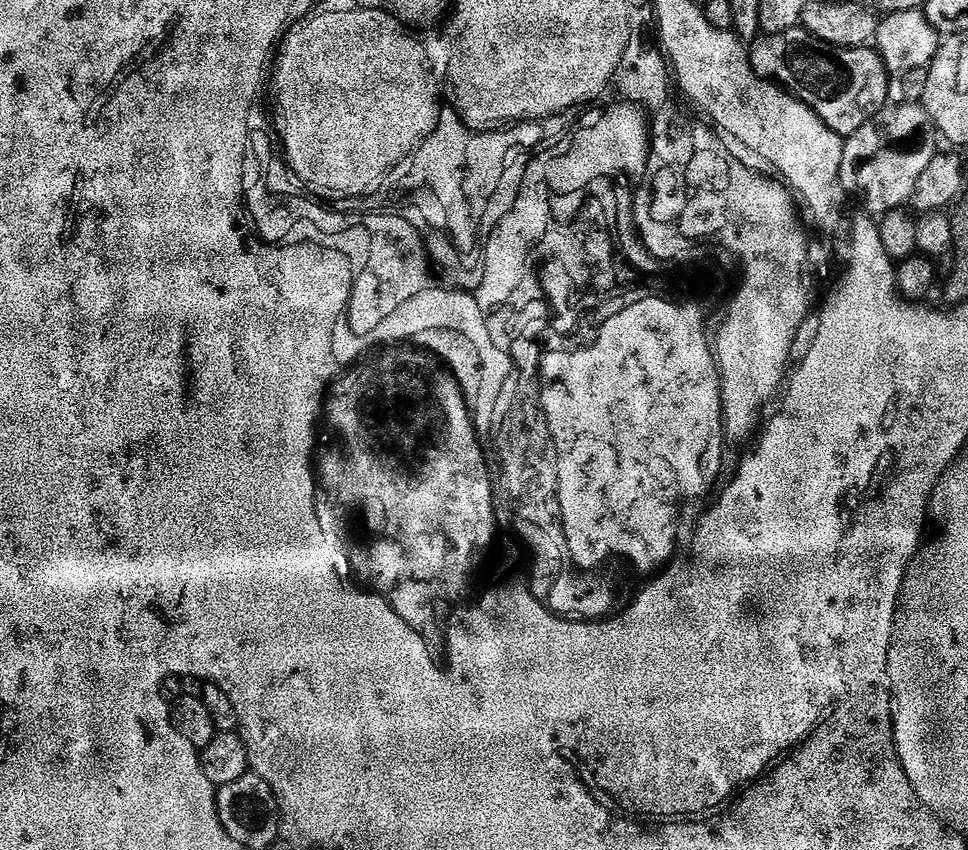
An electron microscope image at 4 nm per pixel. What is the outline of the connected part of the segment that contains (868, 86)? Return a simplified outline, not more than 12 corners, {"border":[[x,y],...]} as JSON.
{"border":[[802,26],[751,45],[783,86],[837,135],[889,103],[871,47],[835,48]]}

